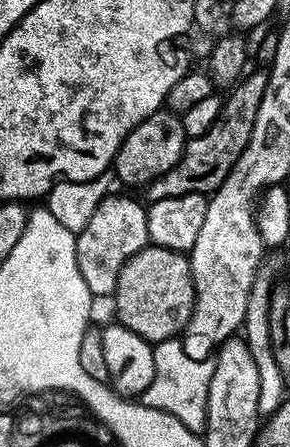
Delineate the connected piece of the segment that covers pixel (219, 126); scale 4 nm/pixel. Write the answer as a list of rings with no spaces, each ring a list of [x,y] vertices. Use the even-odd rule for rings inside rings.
[[[256,69],[245,74],[244,78],[227,92],[222,103],[222,118],[202,137],[188,139],[184,144],[182,157],[162,177],[158,177],[149,183],[146,194],[149,200],[155,201],[164,198],[182,197],[184,194],[205,194],[219,189],[222,181],[234,169],[238,157],[242,157],[242,149],[250,141],[250,133],[254,133],[254,121],[258,117],[258,107],[262,105],[262,97],[266,93],[269,72],[264,69]]]

